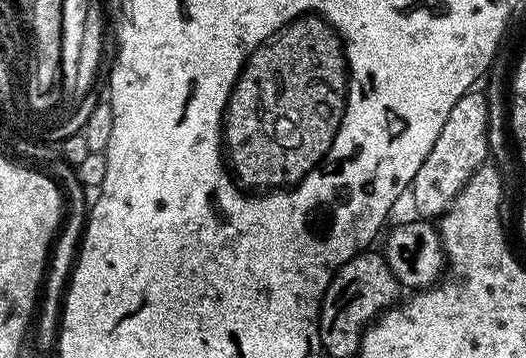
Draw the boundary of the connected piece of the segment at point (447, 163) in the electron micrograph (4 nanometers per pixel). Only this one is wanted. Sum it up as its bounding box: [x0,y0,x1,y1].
[409,88,490,220]

